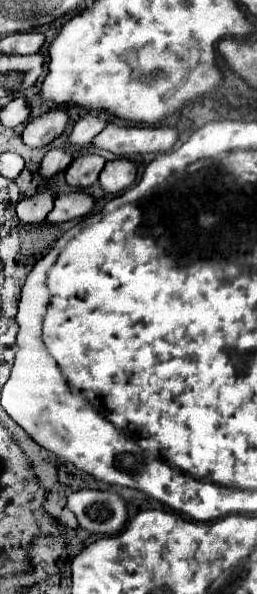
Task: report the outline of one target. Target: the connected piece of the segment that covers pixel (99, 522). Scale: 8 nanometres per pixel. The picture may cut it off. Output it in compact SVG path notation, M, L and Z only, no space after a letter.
M78 490L68 496L68 508L76 514L82 528L92 534L118 534L128 520L126 500L116 492Z

